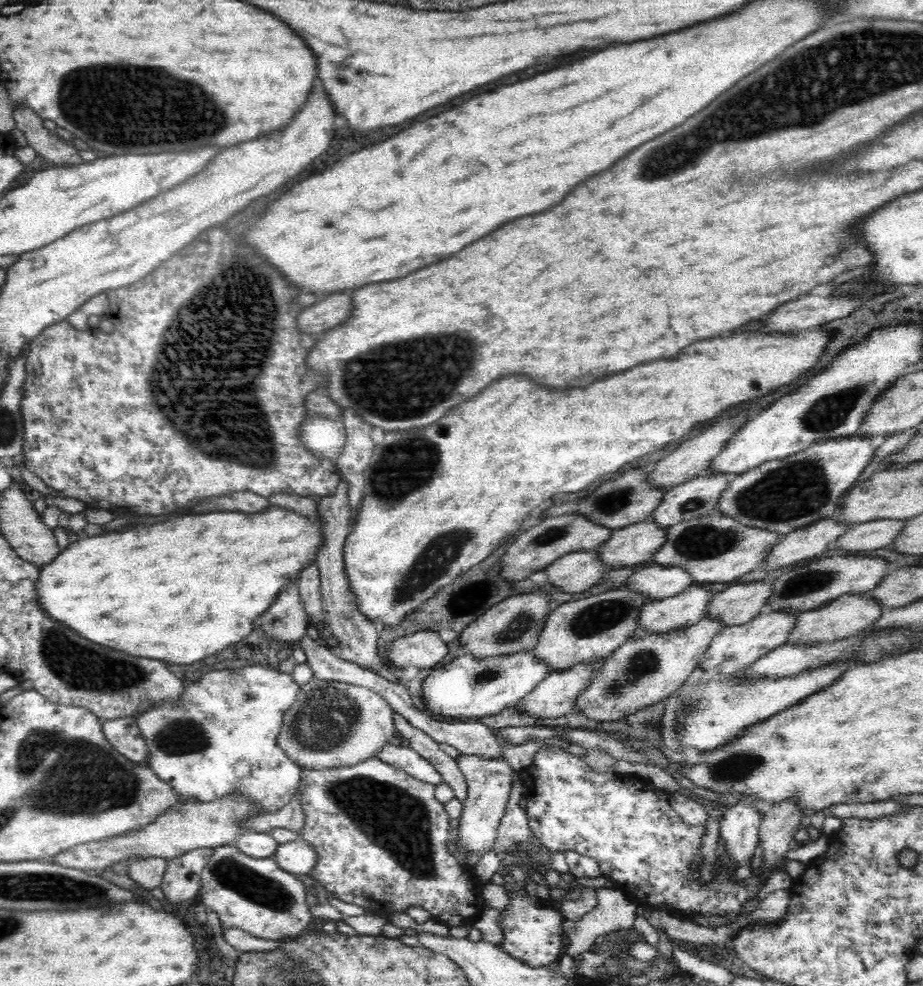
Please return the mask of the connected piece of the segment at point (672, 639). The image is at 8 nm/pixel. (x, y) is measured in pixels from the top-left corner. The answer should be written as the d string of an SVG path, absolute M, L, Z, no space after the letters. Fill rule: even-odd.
M720 619L700 620L693 626L684 628L683 630L672 631L664 634L650 634L639 639L626 639L624 644L611 652L601 665L597 666L589 685L578 695L575 700L574 710L591 718L592 720L620 720L624 716L634 714L638 710L650 708L657 702L662 702L664 698L670 696L677 688L680 688L686 682L688 676L692 674L692 670L701 663L706 649L720 631L724 630L726 625L722 625Z

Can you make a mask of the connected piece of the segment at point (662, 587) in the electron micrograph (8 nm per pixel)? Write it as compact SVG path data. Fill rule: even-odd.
M650 564L633 572L626 587L651 600L660 600L682 594L692 584L694 582L685 568Z

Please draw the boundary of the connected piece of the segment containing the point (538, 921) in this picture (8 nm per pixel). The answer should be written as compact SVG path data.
M526 887L514 888L509 891L510 902L503 910L499 925L503 932L503 939L499 947L520 963L526 963L534 968L541 968L560 962L566 943L564 929L562 928L565 916L556 907L547 907L546 900L534 900L528 897Z

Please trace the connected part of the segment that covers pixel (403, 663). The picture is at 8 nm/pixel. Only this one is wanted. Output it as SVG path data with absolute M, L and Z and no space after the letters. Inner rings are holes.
M420 631L394 639L389 650L385 652L384 658L392 668L414 668L432 670L448 654L448 645L443 641L439 632Z

